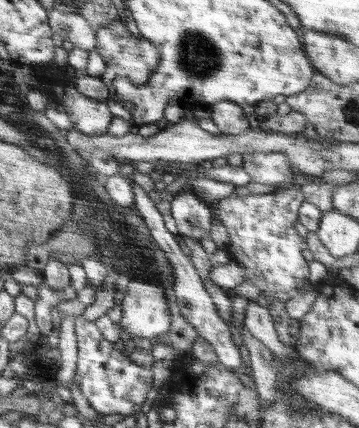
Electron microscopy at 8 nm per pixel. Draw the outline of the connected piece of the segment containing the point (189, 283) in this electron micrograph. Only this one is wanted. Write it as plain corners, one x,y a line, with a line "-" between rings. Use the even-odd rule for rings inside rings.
131,182
131,187
133,187
132,191
133,194
135,194
135,196
133,196
133,208
135,209
135,212
143,218
151,236
153,236
153,240
159,244
159,248
165,252
165,256
167,256
167,260
169,260
169,264
171,264
170,268
172,269
174,277
173,293
175,294
177,304
179,305
179,312
181,312
187,322
191,323
191,325
197,329
199,337
207,340
207,342
213,345
215,354
218,356
218,361
221,364
225,365
230,370
235,370
235,368
241,366
241,370
247,370
247,374
251,376
253,371
251,370
250,365
243,365
239,347
233,345
233,342
231,342
231,330
229,329
228,322
221,318
219,313
217,313
217,308
215,308
213,299
211,299
211,296
207,293
205,284
203,283
203,280
201,280
201,276
199,276
197,270
194,268
190,257
183,253
181,247
179,247
179,243
177,243
177,240
175,239
175,235
166,228
163,215
157,210
153,200
147,196
145,190
135,182

